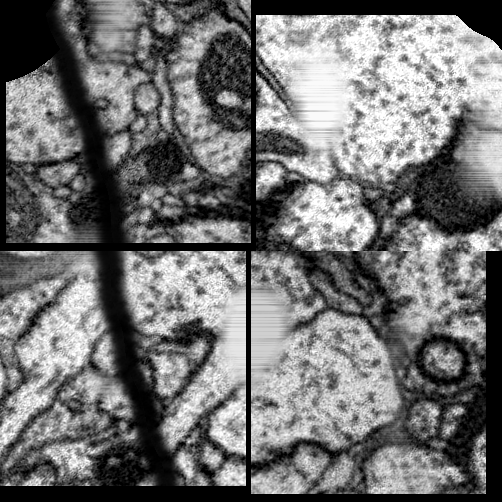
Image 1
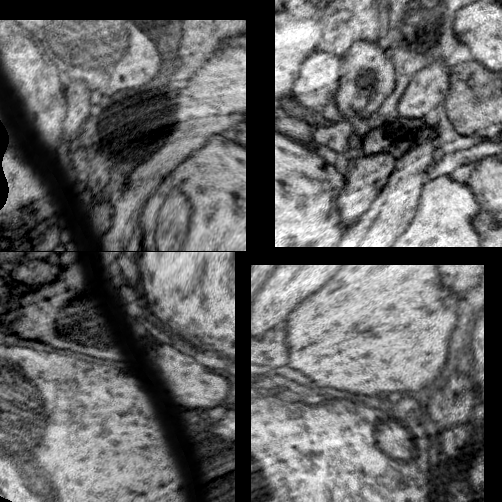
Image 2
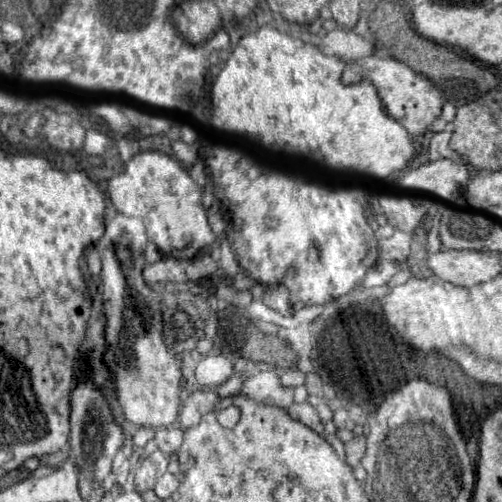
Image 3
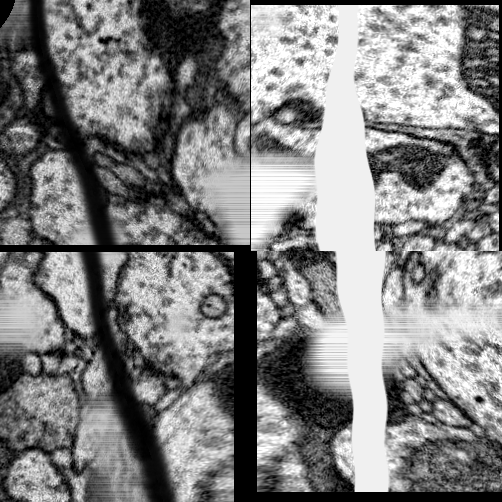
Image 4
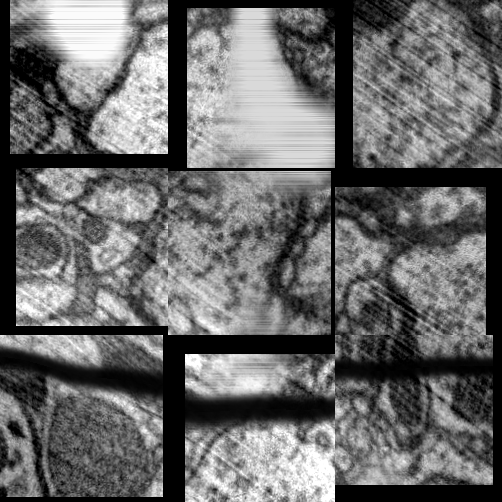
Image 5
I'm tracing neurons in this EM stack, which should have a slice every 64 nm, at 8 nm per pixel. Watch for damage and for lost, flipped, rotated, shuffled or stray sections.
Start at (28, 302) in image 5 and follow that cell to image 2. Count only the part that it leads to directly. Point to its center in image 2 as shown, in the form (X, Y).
(317, 85)

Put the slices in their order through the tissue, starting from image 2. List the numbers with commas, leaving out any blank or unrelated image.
2, 1, 4, 3, 5

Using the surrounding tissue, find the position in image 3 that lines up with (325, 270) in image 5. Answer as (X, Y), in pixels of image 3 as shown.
(182, 220)

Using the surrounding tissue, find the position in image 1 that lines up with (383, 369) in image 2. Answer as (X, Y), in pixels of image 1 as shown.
(373, 373)

